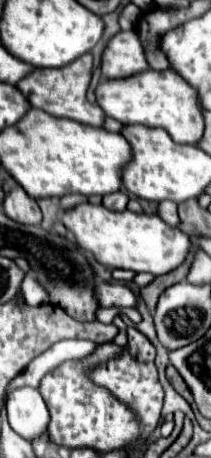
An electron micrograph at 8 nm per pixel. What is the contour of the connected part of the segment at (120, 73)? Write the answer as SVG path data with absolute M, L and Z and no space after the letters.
M119 31L103 51L101 71L107 79L125 79L151 69L135 31Z

